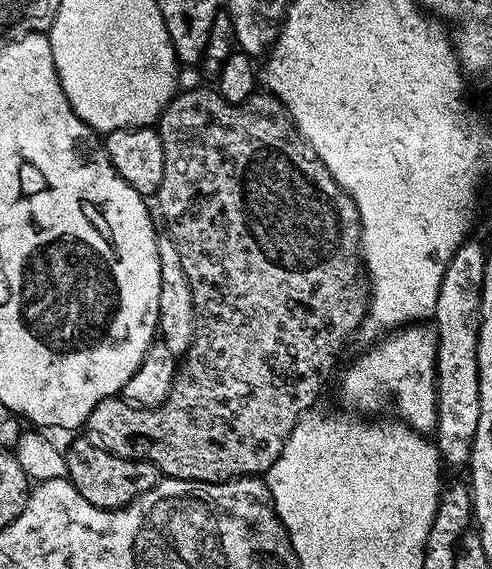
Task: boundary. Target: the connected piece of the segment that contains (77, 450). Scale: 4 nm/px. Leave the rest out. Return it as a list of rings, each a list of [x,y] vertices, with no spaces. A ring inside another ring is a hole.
[[[82,436],[64,451],[67,477],[83,500],[91,500],[99,508],[117,510],[134,502],[143,492],[147,492],[159,481],[159,471],[150,462],[136,462],[130,458],[120,458],[107,452],[101,446],[94,446],[88,437]]]

